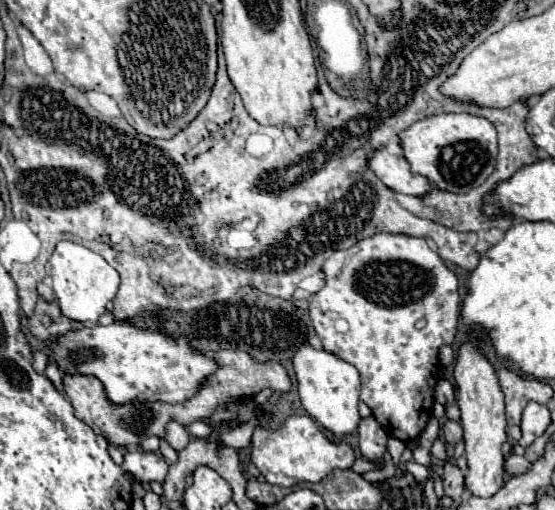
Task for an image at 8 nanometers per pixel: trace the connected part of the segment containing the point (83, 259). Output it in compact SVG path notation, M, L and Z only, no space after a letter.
M59 242L53 256L51 256L51 278L53 278L53 290L57 296L57 304L61 312L77 322L95 322L101 314L105 314L107 304L113 300L119 288L119 274L117 270L107 264L107 260L75 242Z

